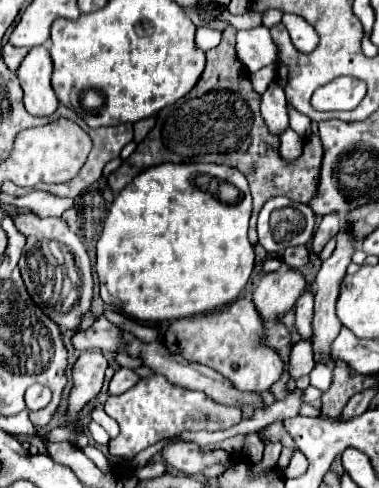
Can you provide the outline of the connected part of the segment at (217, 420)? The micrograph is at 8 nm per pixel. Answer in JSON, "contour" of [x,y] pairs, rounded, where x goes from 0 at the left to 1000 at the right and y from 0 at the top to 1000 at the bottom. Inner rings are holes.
{"contour":[[[404,766],[372,775],[361,791],[340,795],[340,803],[319,811],[288,811],[277,824],[277,844],[309,861],[319,873],[319,889],[288,906],[288,930],[309,939],[351,939],[377,918],[420,906],[425,898],[446,898],[478,885],[520,885],[520,881],[599,881],[636,865],[641,844],[631,836],[588,832],[562,824],[530,803],[499,803],[451,783],[435,783],[425,766]]]}

